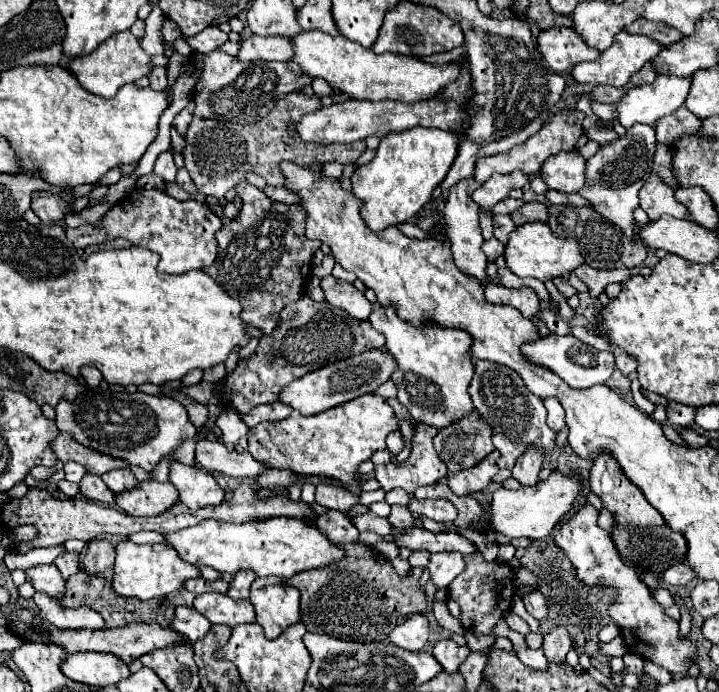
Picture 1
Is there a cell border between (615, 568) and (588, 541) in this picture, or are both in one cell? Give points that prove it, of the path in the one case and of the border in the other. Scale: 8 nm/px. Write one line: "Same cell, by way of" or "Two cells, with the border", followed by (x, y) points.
Same cell, by way of (612, 564), (597, 547)

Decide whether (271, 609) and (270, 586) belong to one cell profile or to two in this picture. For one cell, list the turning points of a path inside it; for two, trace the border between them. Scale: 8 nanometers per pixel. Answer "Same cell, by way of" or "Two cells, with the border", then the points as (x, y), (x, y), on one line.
Same cell, by way of (274, 598)

